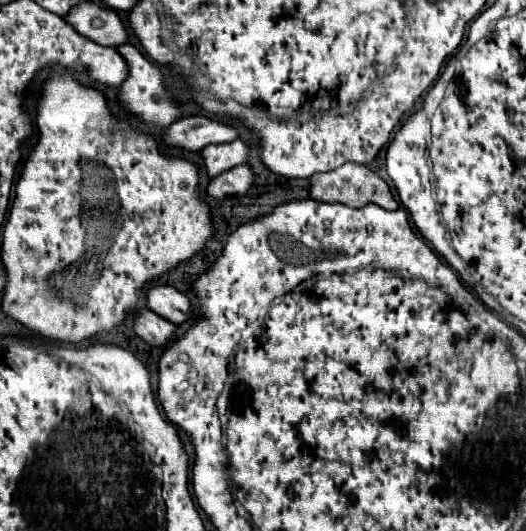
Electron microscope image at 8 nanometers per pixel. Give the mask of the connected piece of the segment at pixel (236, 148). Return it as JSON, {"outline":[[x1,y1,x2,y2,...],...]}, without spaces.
{"outline":[[233,140,229,144,213,144,213,146,207,146,203,148,203,160,205,160,205,168,207,168,207,174,213,178,225,170,231,170,235,166,241,166,249,160,249,152,251,148,241,140]]}

